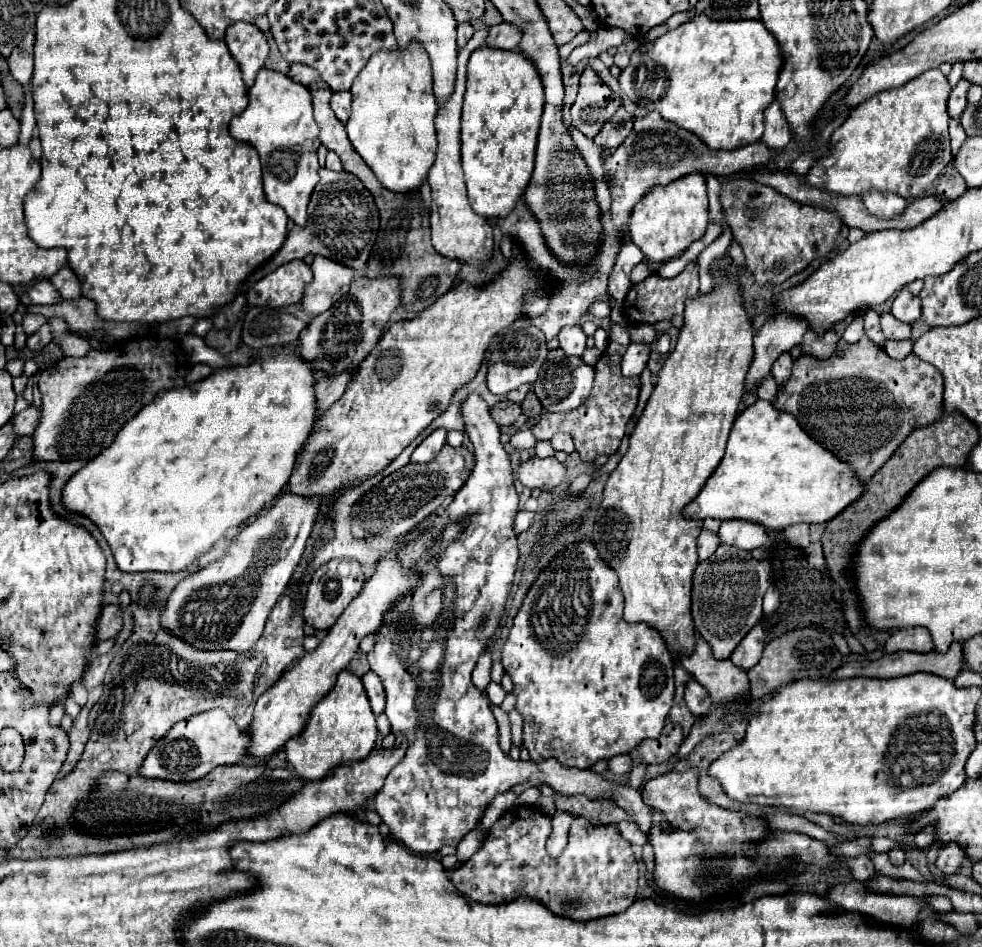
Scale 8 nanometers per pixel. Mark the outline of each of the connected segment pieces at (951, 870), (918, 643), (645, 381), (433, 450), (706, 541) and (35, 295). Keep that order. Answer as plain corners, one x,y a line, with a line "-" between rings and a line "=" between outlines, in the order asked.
946,844
940,848
936,866
940,872
944,874
956,874
956,870
960,868
960,864
964,862
964,852
962,848
958,848
958,844
=
900,628
896,630
888,640
886,640
886,654
892,652
932,652
934,644
932,644
932,636
926,628
=
648,366
644,368
642,374
640,375
640,381
641,381
641,389
638,404
634,412
635,419
638,419
641,416
642,411
644,410
654,388
654,384
651,377
651,371
=
438,428
434,430
428,438
424,438
418,448
412,454
412,462
430,462
432,458
436,458
436,454
440,452
440,448
446,442
446,430
=
702,530
700,536
698,536
698,556
700,560
706,560
714,554
714,550
718,548
720,540
718,540
718,534
716,532
710,532
710,530
=
40,280
36,284
32,284
22,296
20,296
22,304
56,304
60,302
60,294
56,292
56,288
50,284
50,280

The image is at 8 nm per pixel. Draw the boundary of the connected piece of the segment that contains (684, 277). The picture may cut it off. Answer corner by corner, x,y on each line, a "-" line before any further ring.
690,262
684,272
680,272
676,278
660,278
658,274
650,274
640,284
632,284
630,292
624,298
622,310
628,322
634,324
656,324
660,320
670,320
676,314
684,312
686,300
690,296
698,296
698,264

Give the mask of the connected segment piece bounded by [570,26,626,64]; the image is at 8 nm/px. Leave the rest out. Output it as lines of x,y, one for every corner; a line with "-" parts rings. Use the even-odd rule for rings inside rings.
600,26
596,30
596,34
582,46
578,46
572,54
570,54
570,62
578,64
582,58
590,58
590,56
600,56
602,52
606,52
608,48
618,48
622,44
622,40
626,38
626,32
618,30
618,28
606,28

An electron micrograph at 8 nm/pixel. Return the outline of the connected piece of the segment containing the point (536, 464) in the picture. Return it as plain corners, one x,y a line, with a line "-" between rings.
530,458
524,464
518,466
514,478
518,482
522,482
528,488
540,488
550,492
552,488
556,488
566,476
566,468
564,464
560,464
556,458

